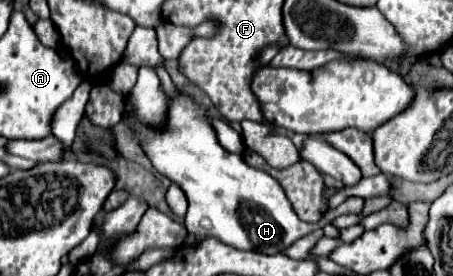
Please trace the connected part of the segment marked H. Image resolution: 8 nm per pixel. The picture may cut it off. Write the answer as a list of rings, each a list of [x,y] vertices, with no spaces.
[[[182,92],[178,98],[170,100],[168,118],[170,128],[166,132],[154,132],[140,126],[134,128],[142,132],[142,148],[152,166],[178,184],[188,198],[186,244],[216,236],[238,250],[280,254],[316,228],[298,218],[284,190],[270,174],[248,166],[240,154],[226,152],[218,144],[208,114],[196,106],[188,94]]]

